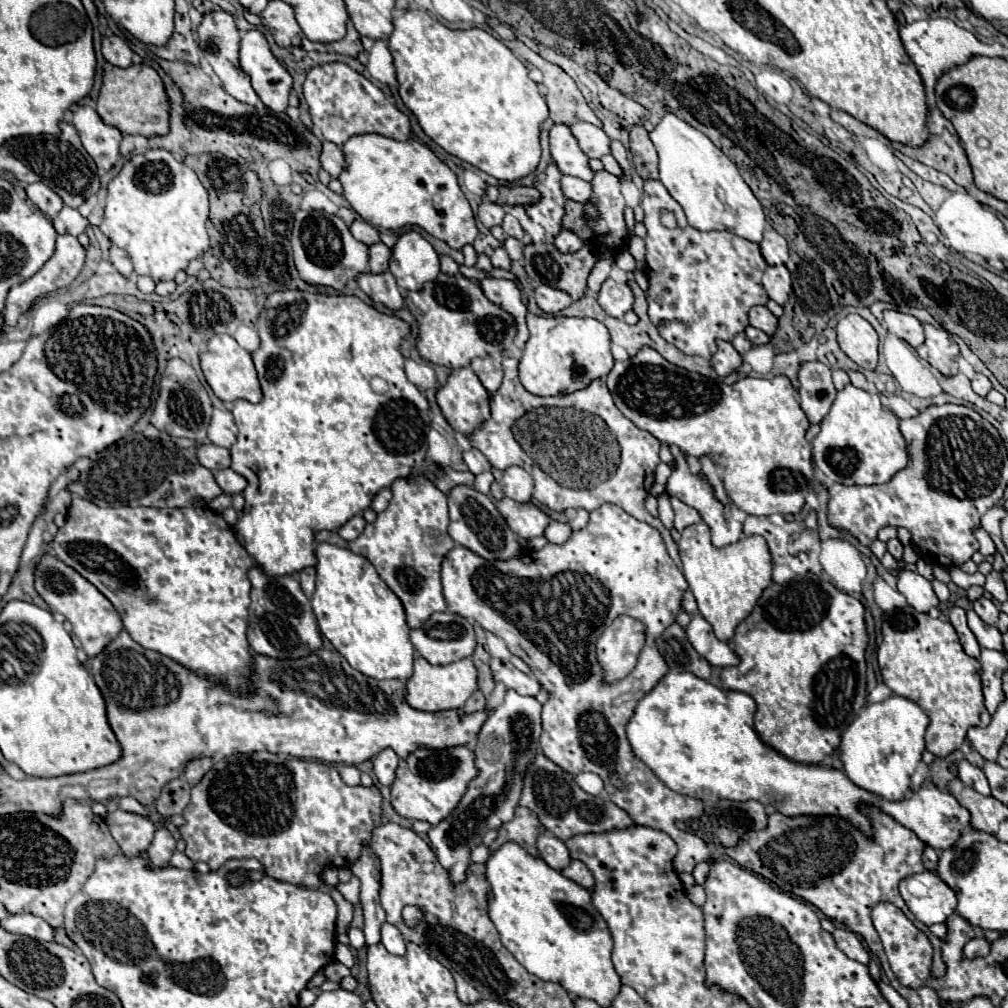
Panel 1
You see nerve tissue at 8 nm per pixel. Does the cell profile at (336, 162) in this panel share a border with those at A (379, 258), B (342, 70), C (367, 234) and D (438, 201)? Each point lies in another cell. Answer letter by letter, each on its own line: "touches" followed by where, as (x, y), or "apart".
A: apart
B: touches (332, 142)
C: apart
D: touches (344, 161)

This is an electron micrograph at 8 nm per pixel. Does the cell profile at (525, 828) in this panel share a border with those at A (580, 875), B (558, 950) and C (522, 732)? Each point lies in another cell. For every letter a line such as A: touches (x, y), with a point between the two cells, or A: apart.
A: apart
B: touches (519, 844)
C: touches (512, 818)

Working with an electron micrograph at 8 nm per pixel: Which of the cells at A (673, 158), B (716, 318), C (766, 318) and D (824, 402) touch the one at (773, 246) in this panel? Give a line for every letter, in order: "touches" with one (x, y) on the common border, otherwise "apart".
A: touches (762, 234)
B: touches (762, 256)
C: apart
D: apart

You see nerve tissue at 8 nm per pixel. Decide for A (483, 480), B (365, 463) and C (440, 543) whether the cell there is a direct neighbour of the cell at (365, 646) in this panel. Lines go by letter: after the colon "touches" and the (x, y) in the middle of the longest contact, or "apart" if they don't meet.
A: apart
B: touches (315, 555)
C: touches (383, 582)

